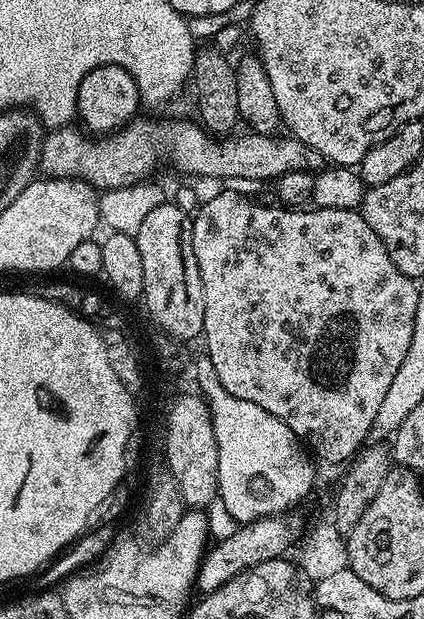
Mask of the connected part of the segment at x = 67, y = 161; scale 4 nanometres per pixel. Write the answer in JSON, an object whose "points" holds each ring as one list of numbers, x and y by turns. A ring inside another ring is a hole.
{"points":[[137,117,128,123,126,126,120,128,118,131,111,132,103,137,89,137,83,130,75,131,75,126,69,125,66,127,58,127,49,130,44,137,44,144,40,150,40,166,39,170,43,172,45,176,53,179,80,179,83,183,88,183,91,187,96,188,97,192,103,193,110,189,118,189,119,187,129,187,131,183,143,183,149,178,148,175,156,166,159,165,163,159,168,158,174,166,180,171,185,171,188,175,201,175,204,179,217,179,217,181,223,181,230,177,238,177,239,179,263,179,265,181,275,181,280,178,281,175,286,173,294,173,295,171,311,171,313,173,325,170,326,161,322,157,322,153,318,153,318,149,314,149,311,143,303,143,297,139,291,137,285,137,280,139,276,135,257,135,255,133,243,133,244,135,237,134,235,137,224,137,216,138,213,137,209,132,205,131,203,126,197,125,195,122,192,123,158,123,156,124,152,119,143,119,143,117]]}

